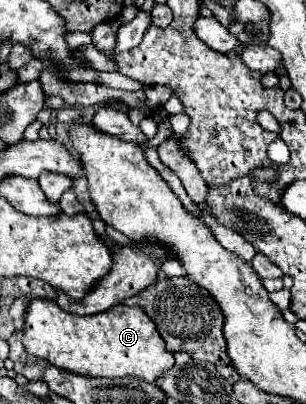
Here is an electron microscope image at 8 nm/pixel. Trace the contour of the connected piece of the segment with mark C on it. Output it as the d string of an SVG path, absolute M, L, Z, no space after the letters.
M33 298L25 314L23 346L29 354L47 360L51 366L91 378L139 376L155 382L167 372L175 358L167 352L155 322L139 306L113 306L93 316L77 316L63 312L55 300Z

